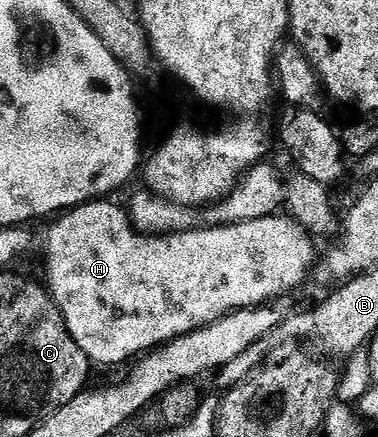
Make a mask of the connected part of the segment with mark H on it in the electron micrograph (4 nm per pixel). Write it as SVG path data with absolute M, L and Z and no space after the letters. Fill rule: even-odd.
M111 199L88 201L85 205L77 205L73 209L66 210L56 220L60 221L47 233L47 278L45 278L45 284L65 319L69 335L73 335L77 347L81 347L81 351L85 351L85 355L96 366L119 365L122 361L127 360L130 362L150 350L159 348L160 345L166 345L173 339L213 324L226 313L232 313L238 309L254 309L260 305L274 302L274 297L279 297L282 293L289 292L294 285L301 284L310 275L311 268L315 265L316 242L311 234L306 233L290 215L272 215L252 221L242 221L236 225L215 223L207 227L211 229L196 227L184 229L181 233L144 235L132 225L128 210L124 206L122 209L121 206L114 205L113 202L114 200Z

